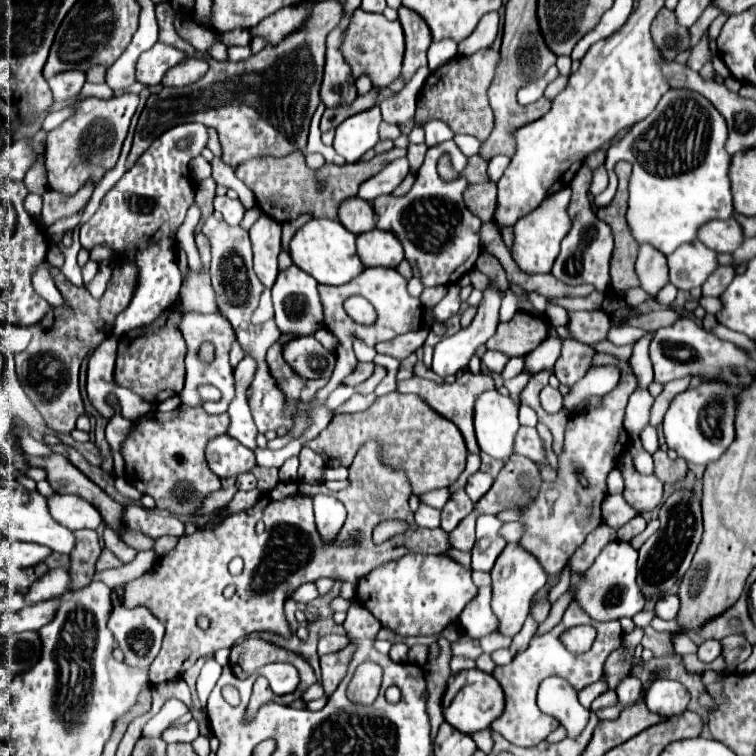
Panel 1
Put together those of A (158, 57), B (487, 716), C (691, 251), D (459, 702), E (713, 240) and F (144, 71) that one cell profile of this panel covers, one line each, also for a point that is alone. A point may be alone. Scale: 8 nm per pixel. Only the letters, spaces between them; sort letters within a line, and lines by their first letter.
A F
B D
C
E

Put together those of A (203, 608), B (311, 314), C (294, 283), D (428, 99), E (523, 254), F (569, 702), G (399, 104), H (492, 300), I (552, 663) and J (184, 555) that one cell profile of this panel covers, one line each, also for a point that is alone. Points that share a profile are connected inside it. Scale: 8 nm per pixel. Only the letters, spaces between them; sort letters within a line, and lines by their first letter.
A J
B C
D
E
F
G
H
I

